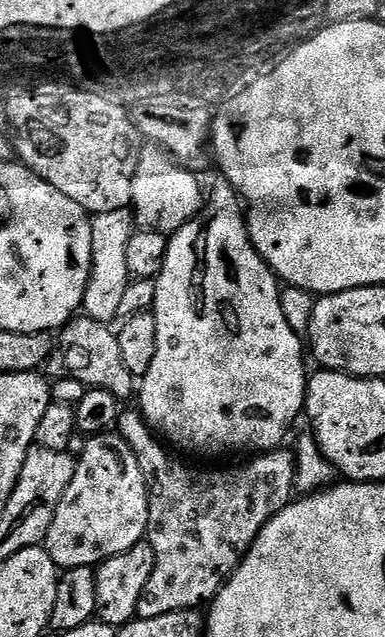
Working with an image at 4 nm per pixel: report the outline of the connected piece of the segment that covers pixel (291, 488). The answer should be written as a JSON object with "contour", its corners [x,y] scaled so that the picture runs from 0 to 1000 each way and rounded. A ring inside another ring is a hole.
{"contour":[[[327,642],[299,675],[319,691],[330,691],[340,710],[351,710],[351,722],[361,722],[361,735],[377,744],[377,758],[387,768],[382,849],[403,867],[403,892],[361,942],[356,970],[403,973],[403,967],[434,967],[434,961],[512,958],[522,950],[530,953],[551,947],[590,909],[616,896],[616,887],[636,878],[636,868],[657,859],[657,849],[699,815],[764,786],[771,761],[764,708],[722,703],[678,710],[660,717],[668,719],[660,725],[647,725],[639,732],[605,732],[597,738],[488,738],[426,706],[431,702],[413,692],[387,664],[369,656],[364,642]]]}

